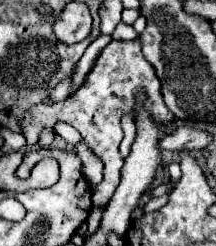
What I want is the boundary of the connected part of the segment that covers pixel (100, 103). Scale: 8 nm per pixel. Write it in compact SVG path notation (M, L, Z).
M113 39L101 51L91 73L87 75L87 81L83 83L83 87L77 93L73 93L71 97L67 97L65 101L55 103L55 105L35 105L33 109L29 109L25 113L25 119L21 123L23 135L27 137L27 145L37 145L43 129L55 131L55 123L59 123L59 121L73 125L81 133L85 143L91 149L95 149L95 155L99 155L99 159L105 163L103 181L92 188L93 208L103 209L109 203L109 199L115 193L115 187L119 185L119 179L121 179L121 167L123 167L123 157L119 153L119 143L123 139L121 117L135 113L137 91L143 91L147 95L145 109L151 115L153 123L163 125L163 123L173 121L171 111L163 103L159 87L161 85L155 75L155 69L141 55L139 39L135 39L135 41L115 41Z

